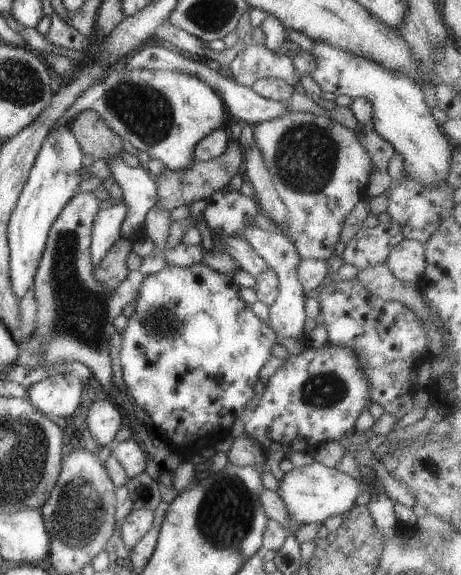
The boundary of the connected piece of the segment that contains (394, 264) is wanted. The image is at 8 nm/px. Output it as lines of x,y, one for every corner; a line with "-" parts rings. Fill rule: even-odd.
404,238
391,250
386,263
399,280
419,284
426,269
425,245

